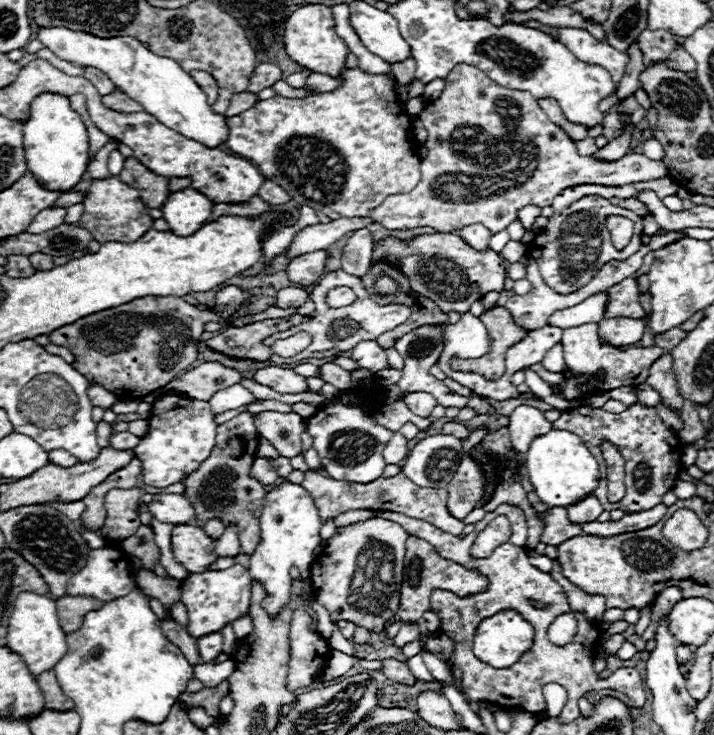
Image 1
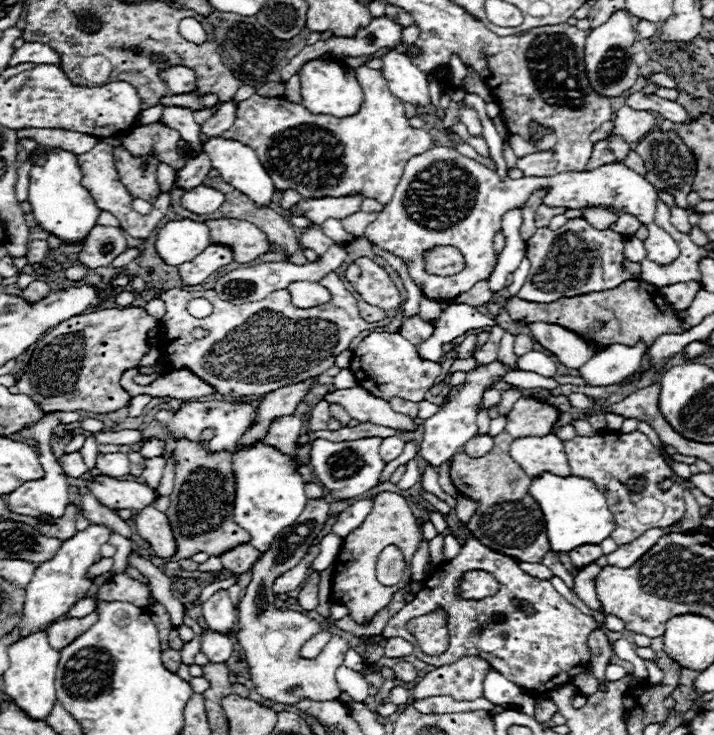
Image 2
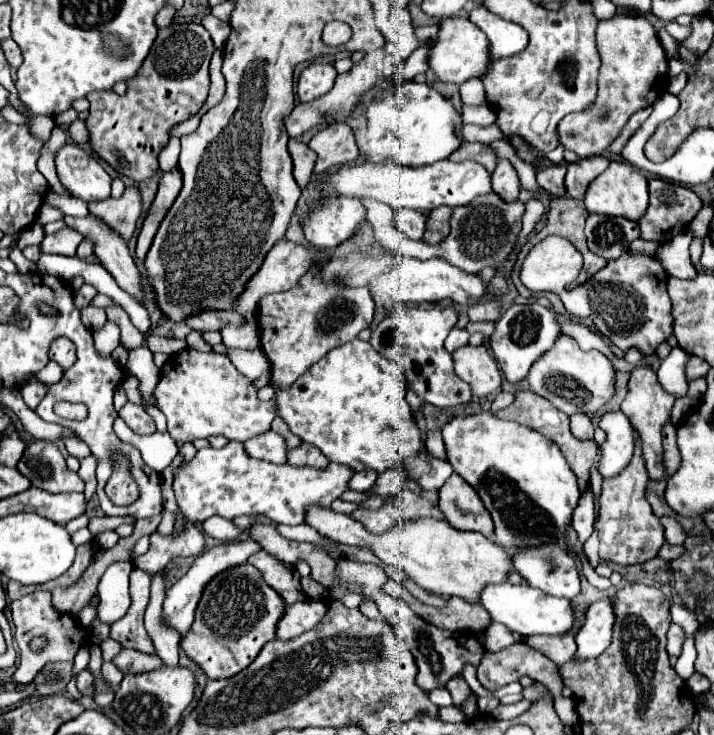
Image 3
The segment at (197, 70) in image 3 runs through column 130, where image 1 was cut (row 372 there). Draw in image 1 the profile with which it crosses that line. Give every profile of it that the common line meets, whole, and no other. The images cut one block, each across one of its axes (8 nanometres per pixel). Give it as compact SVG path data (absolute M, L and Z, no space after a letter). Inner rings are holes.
M144 296L130 304L84 316L52 332L48 340L56 346L66 346L74 354L72 368L84 374L90 384L96 382L108 392L124 390L134 396L148 396L178 378L196 360L196 340L210 320L222 322L216 314L198 310L178 296Z

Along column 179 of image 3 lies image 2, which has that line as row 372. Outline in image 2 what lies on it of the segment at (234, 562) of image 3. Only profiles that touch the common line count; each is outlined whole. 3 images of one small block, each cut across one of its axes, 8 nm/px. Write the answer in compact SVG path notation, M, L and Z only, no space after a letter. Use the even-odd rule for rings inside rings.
M640 340L634 346L612 344L604 352L596 354L584 366L580 366L580 376L588 386L610 386L626 376L630 376L642 362L646 354L646 344Z

